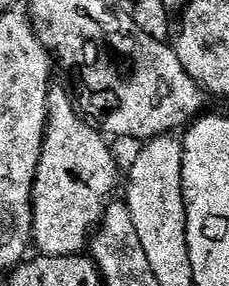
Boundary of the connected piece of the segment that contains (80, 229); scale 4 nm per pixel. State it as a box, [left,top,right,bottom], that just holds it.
[33,86,117,257]

